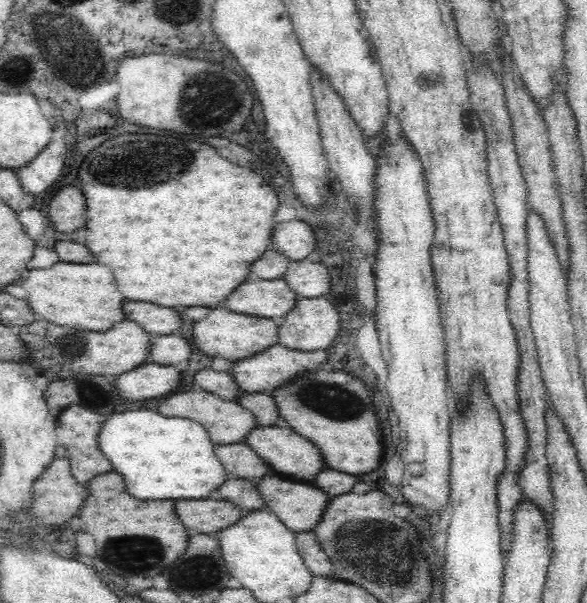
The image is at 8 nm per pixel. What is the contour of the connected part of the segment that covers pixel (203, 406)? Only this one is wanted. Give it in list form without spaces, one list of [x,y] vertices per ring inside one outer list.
[[[192,388],[173,395],[169,394],[163,399],[165,401],[161,401],[157,405],[157,411],[161,415],[192,419],[192,421],[199,423],[205,428],[205,433],[209,434],[209,438],[214,444],[241,443],[245,441],[247,433],[253,427],[258,426],[255,416],[249,410],[241,407],[235,400],[224,400],[205,390],[197,391]]]

